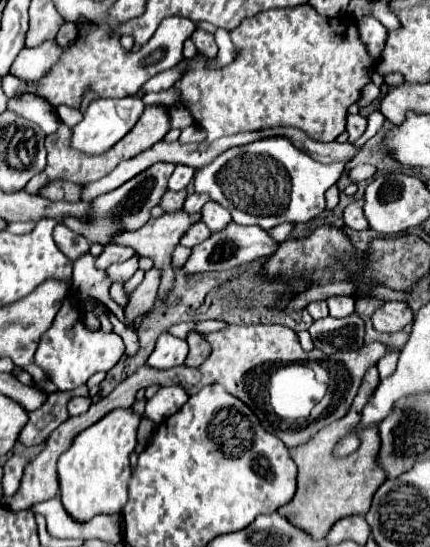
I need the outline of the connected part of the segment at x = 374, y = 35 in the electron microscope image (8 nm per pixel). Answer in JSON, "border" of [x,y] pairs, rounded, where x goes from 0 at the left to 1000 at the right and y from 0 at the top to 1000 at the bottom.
{"border":[[[851,29],[842,37],[828,37],[828,44],[837,51],[837,69],[851,80],[856,95],[865,102],[879,102],[884,91],[888,91],[888,84],[893,84],[893,73],[898,73],[898,59],[902,55],[874,33],[865,33],[865,29]]]}

